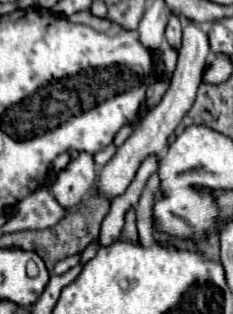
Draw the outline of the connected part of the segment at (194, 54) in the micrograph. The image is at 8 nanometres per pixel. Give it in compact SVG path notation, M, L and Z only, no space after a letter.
M188 25L184 29L182 47L178 51L178 65L176 65L176 71L172 75L170 89L166 91L166 95L162 97L162 101L154 109L150 109L150 113L142 119L142 123L138 125L138 129L134 129L134 133L124 141L124 145L118 147L116 155L100 171L100 175L96 179L96 187L98 187L100 193L106 193L108 197L122 195L126 191L126 187L130 185L130 181L134 179L140 163L148 155L162 155L166 151L168 137L174 133L174 129L178 127L178 123L182 121L182 117L186 115L186 111L192 107L192 103L196 99L196 91L198 91L200 83L202 83L202 71L206 67L208 57L210 57L210 47L208 47L206 33L200 31L200 29L196 29L194 25Z

